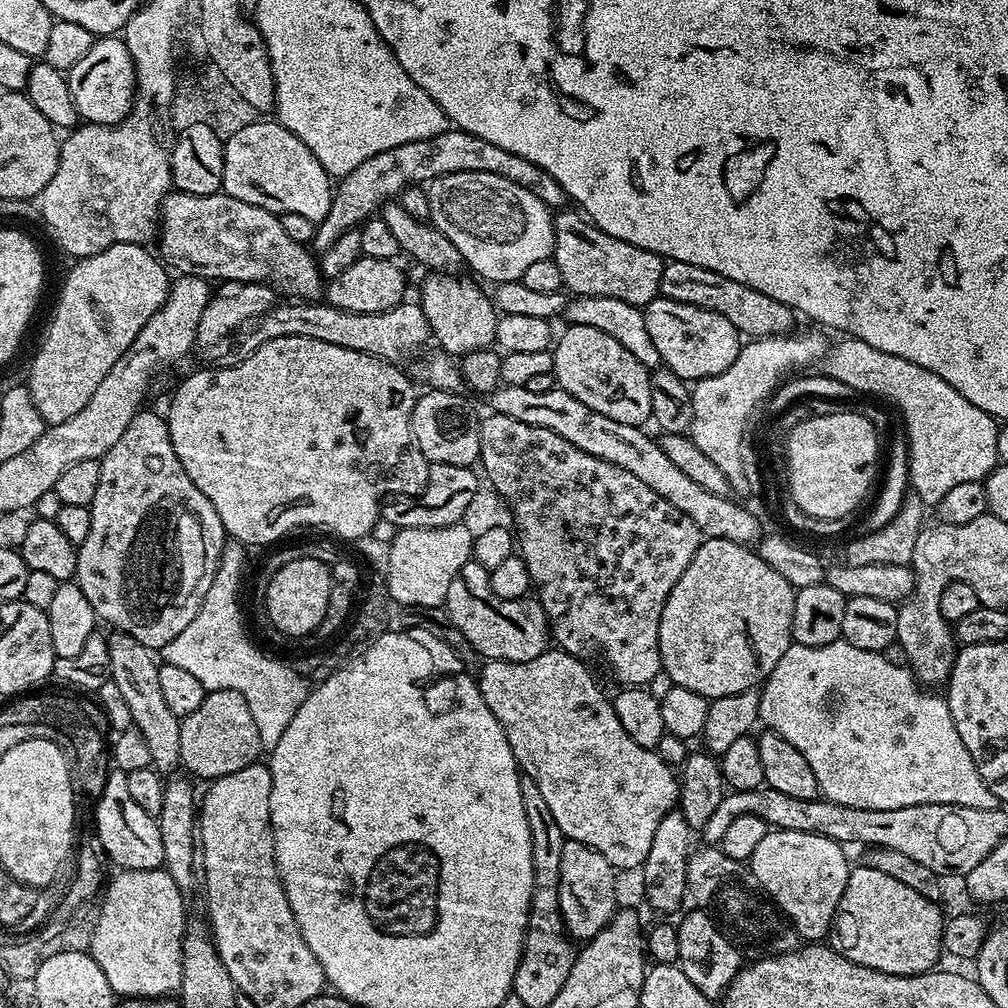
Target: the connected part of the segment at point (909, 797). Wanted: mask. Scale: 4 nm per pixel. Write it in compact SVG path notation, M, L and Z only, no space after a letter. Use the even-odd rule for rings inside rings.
M843 638L830 642L826 646L802 646L793 642L788 647L786 654L778 658L778 666L770 670L767 680L759 689L760 693L760 718L759 723L767 731L776 732L806 762L810 762L810 770L814 770L814 778L818 778L820 796L825 800L833 800L842 806L858 806L858 810L898 810L898 806L922 806L923 804L957 804L958 806L974 806L975 808L994 808L998 801L996 796L982 782L982 774L978 774L978 766L974 766L974 758L970 758L970 750L962 743L958 730L954 730L954 718L950 718L948 701L943 695L935 696L935 691L925 690L920 681L912 674L907 666L894 666L886 662L883 652L858 650L858 646L850 646Z

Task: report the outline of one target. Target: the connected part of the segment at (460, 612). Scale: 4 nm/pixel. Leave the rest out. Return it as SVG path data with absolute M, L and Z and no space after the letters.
M474 559L466 561L446 591L443 607L452 624L466 634L477 657L484 660L530 662L550 647L548 615L536 598L498 598L490 586L489 569Z

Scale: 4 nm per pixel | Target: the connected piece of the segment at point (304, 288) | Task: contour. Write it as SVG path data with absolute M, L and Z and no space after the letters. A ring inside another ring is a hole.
M175 190L169 192L163 204L160 205L159 240L161 252L159 255L173 269L176 267L177 273L203 276L216 282L225 280L258 282L269 284L276 289L277 293L284 295L285 292L288 295L285 297L288 298L315 302L321 299L322 277L317 257L305 245L294 242L294 238L290 238L290 234L282 230L279 215L262 210L262 206L250 206L250 202L242 202L223 191L209 196L195 196Z

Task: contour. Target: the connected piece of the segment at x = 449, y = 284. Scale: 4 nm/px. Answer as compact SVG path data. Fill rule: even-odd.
M434 272L425 277L418 303L429 323L431 339L435 342L437 340L441 344L437 345L453 358L462 357L474 350L492 348L496 344L498 319L498 309L493 297L489 293L487 296L475 279L467 280L464 274Z

